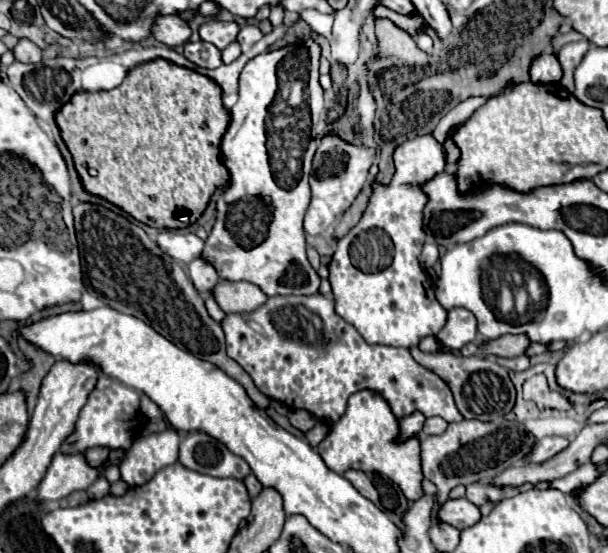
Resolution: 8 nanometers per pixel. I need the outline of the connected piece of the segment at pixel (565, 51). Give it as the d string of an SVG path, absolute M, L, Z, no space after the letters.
M578 40L578 42L570 42L570 44L562 46L560 52L556 54L563 71L560 85L570 93L574 91L574 68L580 64L580 60L582 60L584 54L588 52L588 48L590 48L588 40Z

